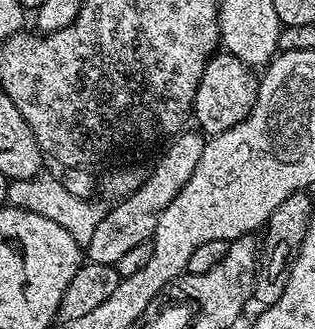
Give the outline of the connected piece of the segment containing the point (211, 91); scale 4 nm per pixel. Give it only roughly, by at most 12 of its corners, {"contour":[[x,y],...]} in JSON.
{"contour":[[226,51],[209,58],[191,117],[206,138],[243,123],[258,74]]}

